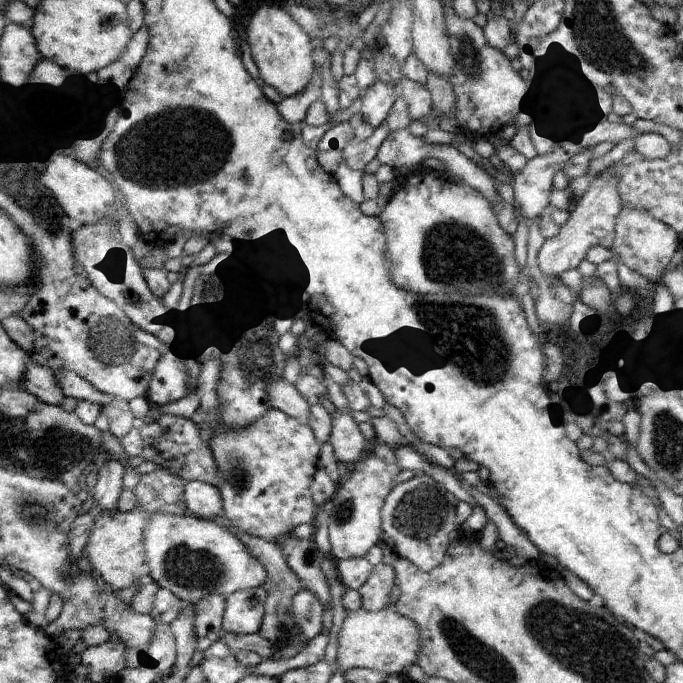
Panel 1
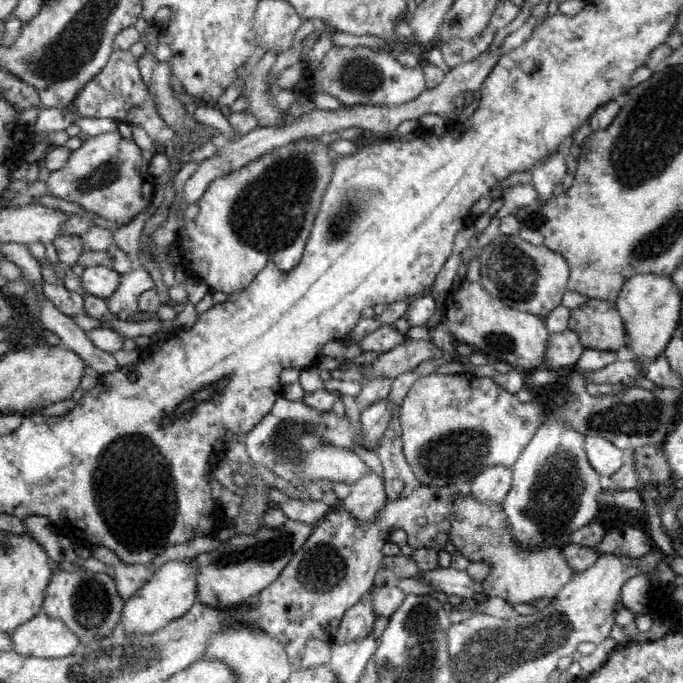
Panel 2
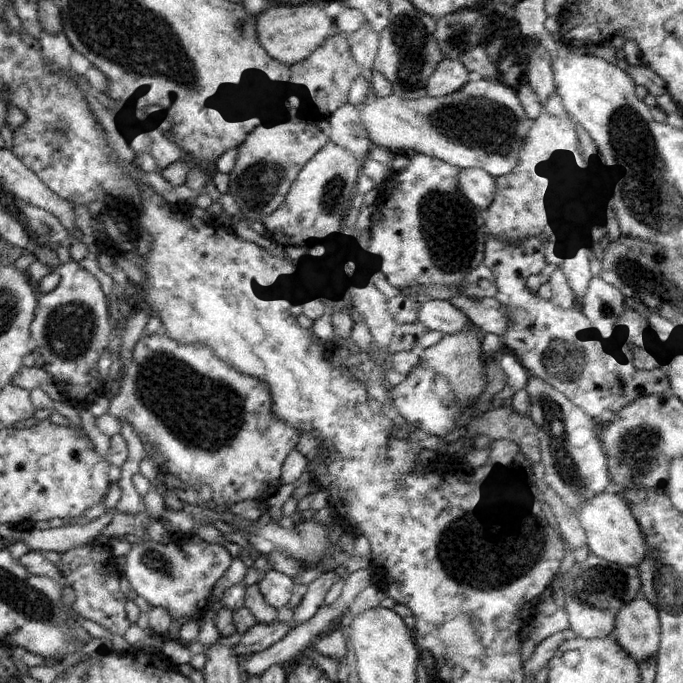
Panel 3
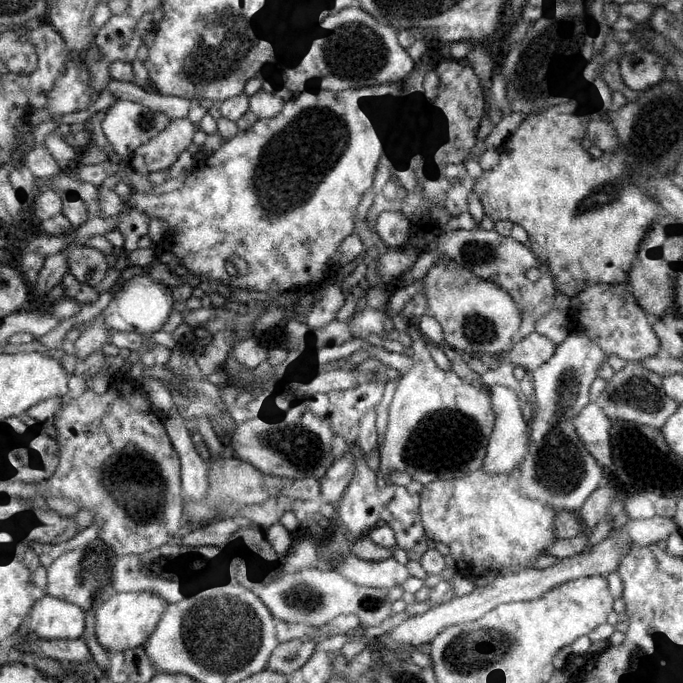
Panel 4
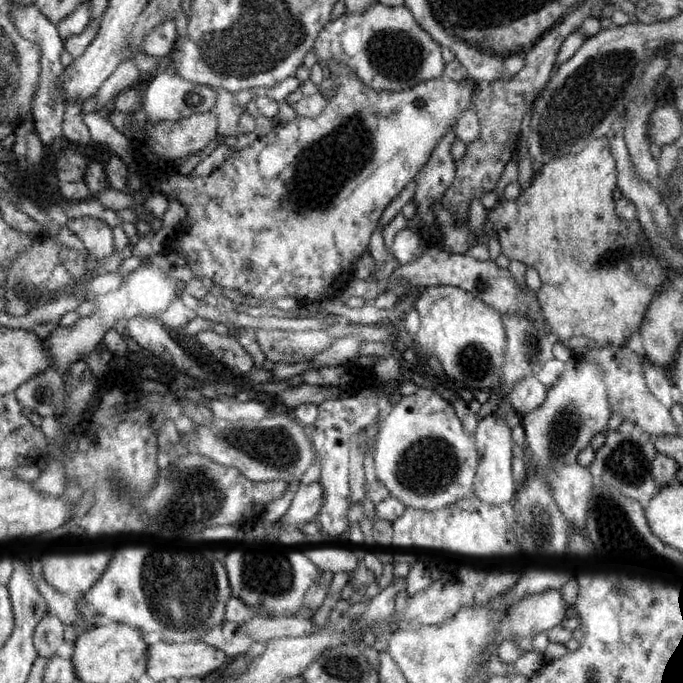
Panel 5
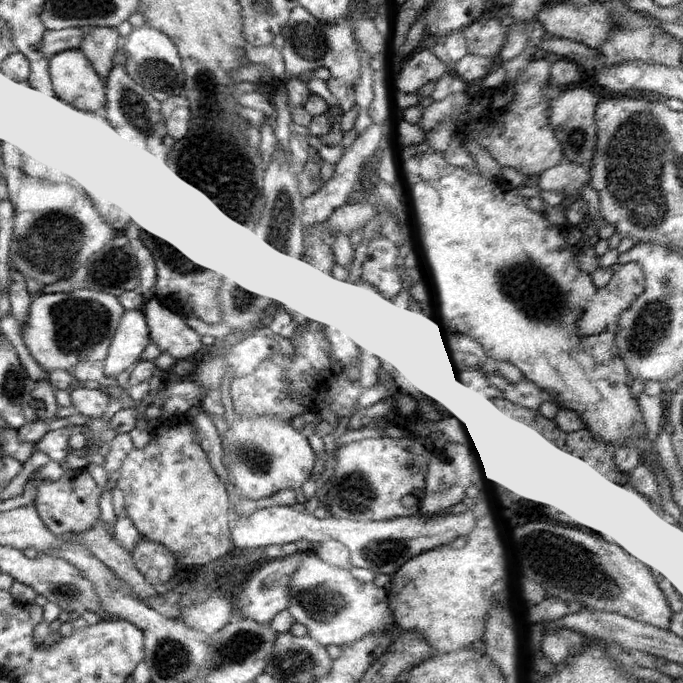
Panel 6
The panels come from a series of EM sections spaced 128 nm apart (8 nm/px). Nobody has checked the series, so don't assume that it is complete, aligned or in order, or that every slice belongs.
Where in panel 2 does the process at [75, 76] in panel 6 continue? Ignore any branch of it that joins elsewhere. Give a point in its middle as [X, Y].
[165, 598]

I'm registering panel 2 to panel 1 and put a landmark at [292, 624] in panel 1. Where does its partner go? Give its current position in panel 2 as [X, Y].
[619, 414]

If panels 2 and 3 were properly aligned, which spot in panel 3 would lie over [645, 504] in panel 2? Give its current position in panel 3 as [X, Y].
[500, 36]

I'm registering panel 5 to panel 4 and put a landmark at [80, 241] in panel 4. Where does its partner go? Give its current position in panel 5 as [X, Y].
[98, 214]

